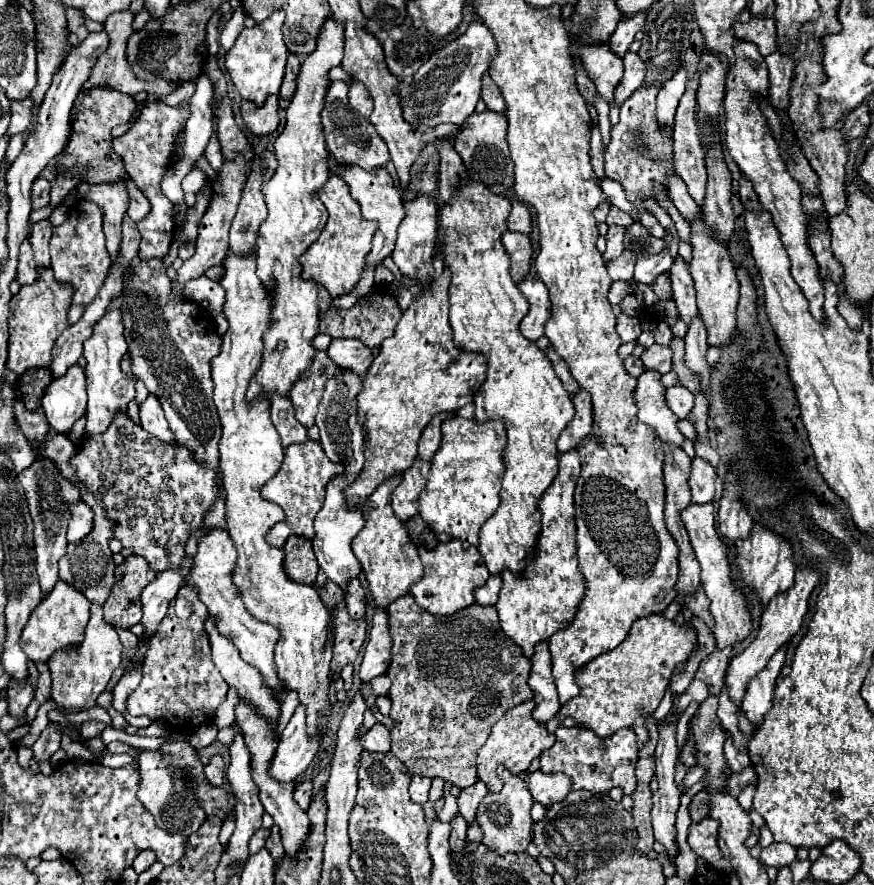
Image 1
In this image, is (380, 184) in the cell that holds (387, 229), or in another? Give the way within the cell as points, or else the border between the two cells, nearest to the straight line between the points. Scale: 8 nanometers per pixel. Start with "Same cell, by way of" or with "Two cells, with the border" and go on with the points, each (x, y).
Same cell, by way of (384, 207)

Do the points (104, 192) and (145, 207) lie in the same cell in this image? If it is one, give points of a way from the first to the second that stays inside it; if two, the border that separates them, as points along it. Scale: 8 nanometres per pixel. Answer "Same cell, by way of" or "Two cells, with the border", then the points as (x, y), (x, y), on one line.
Two cells, with the border (125, 179), (125, 185), (127, 186), (130, 199), (129, 208), (126, 216)

